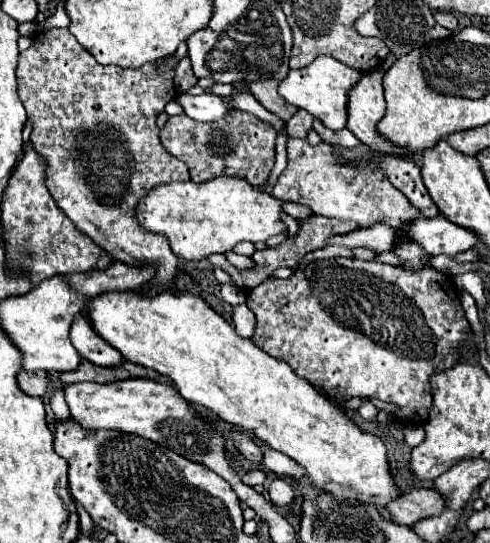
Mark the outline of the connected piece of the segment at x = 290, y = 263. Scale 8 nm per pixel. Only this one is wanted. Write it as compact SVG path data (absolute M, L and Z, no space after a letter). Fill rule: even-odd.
M309 216L307 220L299 220L299 232L295 236L289 236L283 244L275 246L275 248L267 248L267 250L257 250L253 254L253 262L255 266L249 268L249 270L239 270L235 268L233 264L229 264L229 260L225 258L225 254L213 254L209 256L211 264L213 266L221 266L233 280L233 284L239 288L239 290L251 290L255 286L259 286L263 280L267 280L277 268L295 268L305 254L309 252L315 252L319 248L325 248L327 246L327 240L331 236L343 236L343 234L349 234L351 230L355 230L355 222L341 222L341 220L333 220L333 218L321 218L321 216Z

